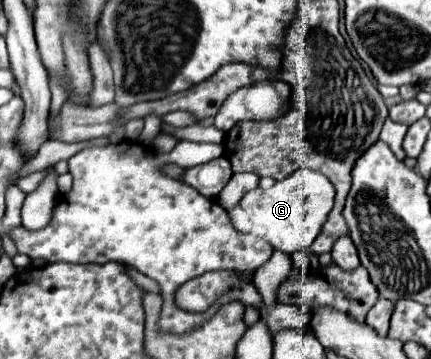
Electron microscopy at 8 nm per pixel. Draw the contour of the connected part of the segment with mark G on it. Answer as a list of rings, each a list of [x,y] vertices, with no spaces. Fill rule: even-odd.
[[[300,168],[292,176],[276,182],[272,188],[264,190],[262,198],[252,210],[252,230],[256,238],[264,238],[276,250],[284,254],[294,254],[298,250],[310,248],[318,236],[330,208],[334,204],[334,186],[320,172]]]

